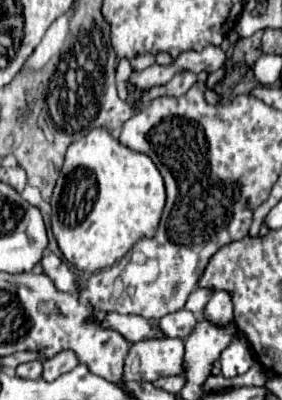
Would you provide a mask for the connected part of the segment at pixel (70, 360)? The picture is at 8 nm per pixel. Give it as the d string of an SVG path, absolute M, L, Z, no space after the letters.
M59 352L57 356L53 356L51 360L47 360L45 364L43 364L43 378L47 380L47 382L53 382L53 380L57 380L61 374L65 374L65 372L69 372L69 370L73 370L77 366L77 356L73 354L73 352Z

